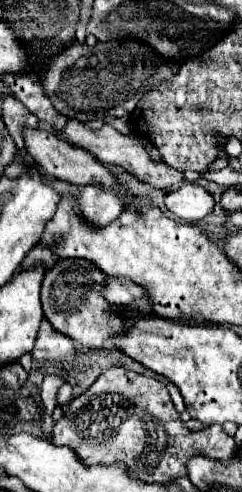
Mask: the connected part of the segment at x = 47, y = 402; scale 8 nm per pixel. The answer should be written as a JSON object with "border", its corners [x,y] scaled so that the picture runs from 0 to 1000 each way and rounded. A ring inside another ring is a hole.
{"border":[[[190,764],[174,776],[174,825],[182,825],[182,850],[174,850],[174,874],[182,882],[215,878],[223,854],[215,854],[215,837],[231,829],[231,805],[240,805],[240,789],[264,780],[273,772],[248,764]]]}

